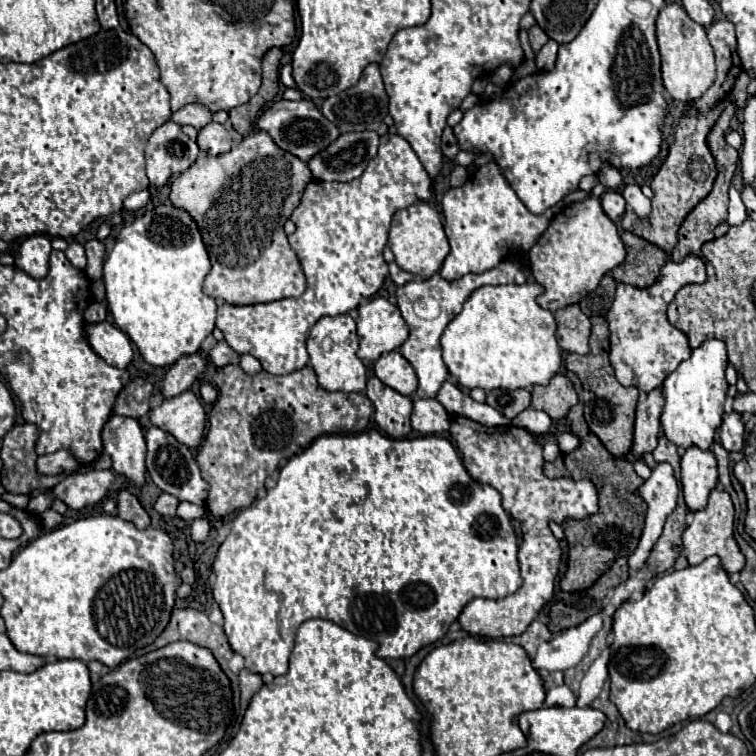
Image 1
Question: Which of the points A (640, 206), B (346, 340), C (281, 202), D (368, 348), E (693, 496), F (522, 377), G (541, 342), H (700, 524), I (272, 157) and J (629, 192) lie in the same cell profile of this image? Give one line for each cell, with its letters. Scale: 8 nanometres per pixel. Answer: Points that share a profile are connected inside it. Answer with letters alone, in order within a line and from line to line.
A J
B
C I
D
E
F G
H

